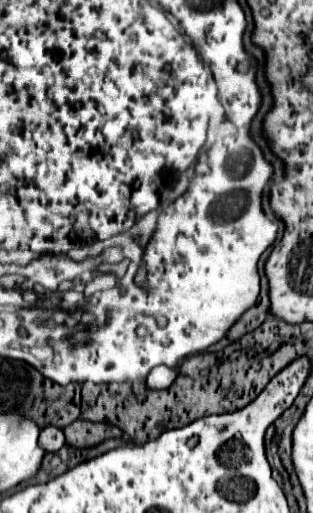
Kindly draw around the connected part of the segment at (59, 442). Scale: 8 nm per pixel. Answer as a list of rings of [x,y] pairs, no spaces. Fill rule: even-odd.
[[[44,427],[40,431],[40,445],[46,449],[46,451],[58,451],[62,445],[64,445],[64,433],[62,429],[58,427]]]

